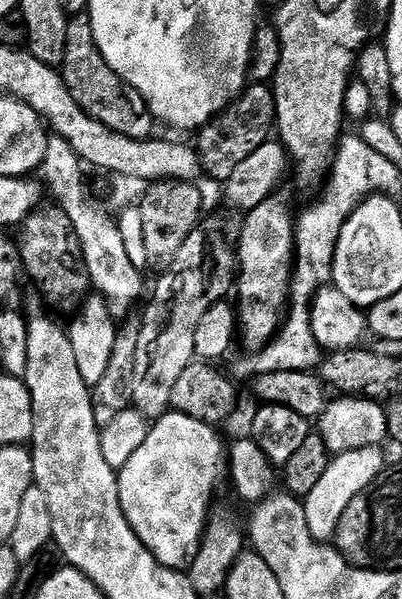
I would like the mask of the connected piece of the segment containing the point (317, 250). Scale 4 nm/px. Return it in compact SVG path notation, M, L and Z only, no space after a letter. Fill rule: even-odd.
M308 207L301 210L301 215L295 220L294 268L291 272L291 284L288 288L292 311L288 323L279 330L275 338L266 347L250 353L250 356L238 359L231 363L228 371L229 378L236 383L251 382L264 374L280 371L307 371L313 370L321 360L322 350L313 343L310 310L314 295L319 286L326 285L333 276L334 249L338 238L334 236L338 217L330 215L334 207L322 207L316 215ZM306 344L306 345L302 345Z

